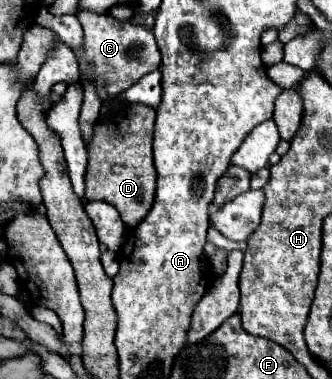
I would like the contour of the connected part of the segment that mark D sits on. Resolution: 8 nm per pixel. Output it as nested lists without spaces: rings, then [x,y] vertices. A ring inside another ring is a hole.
[[[128,108],[94,124],[94,136],[88,146],[86,198],[104,200],[114,206],[128,228],[136,228],[150,212],[156,196],[156,170],[152,160],[154,108]]]

